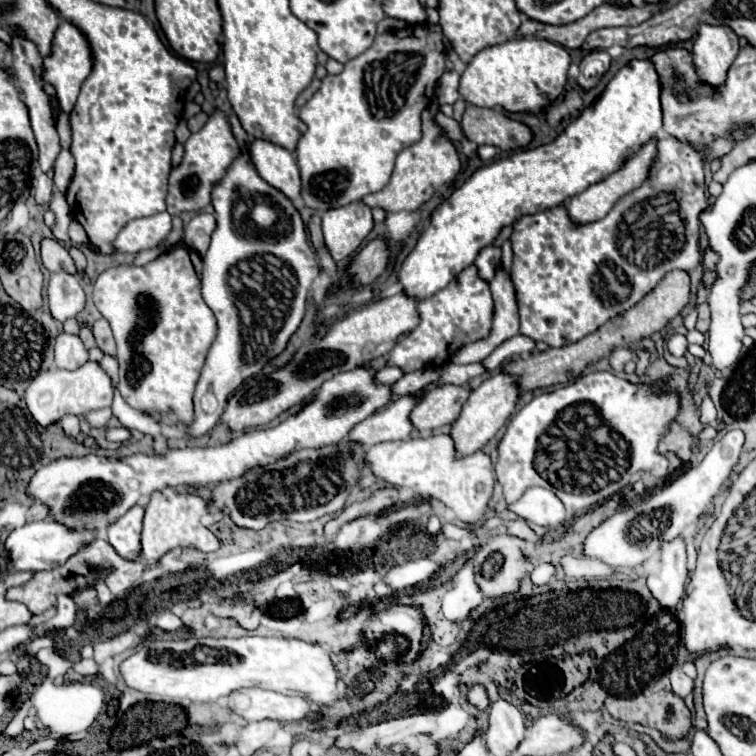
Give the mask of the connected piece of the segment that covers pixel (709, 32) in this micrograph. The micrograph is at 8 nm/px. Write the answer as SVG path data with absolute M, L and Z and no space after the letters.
M700 26L694 44L692 56L698 80L716 92L724 86L728 68L738 56L738 36L728 26Z

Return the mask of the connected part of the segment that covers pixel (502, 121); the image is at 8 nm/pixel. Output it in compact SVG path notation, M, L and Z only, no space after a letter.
M468 104L462 116L462 128L468 140L480 144L492 144L502 150L522 148L532 140L532 132L526 124L508 118L506 114L490 108L478 108Z

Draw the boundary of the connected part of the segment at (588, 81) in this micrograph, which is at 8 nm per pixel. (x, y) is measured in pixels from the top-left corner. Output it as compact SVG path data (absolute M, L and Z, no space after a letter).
M594 50L588 52L582 62L580 62L580 76L578 76L578 86L588 92L590 88L594 88L598 84L598 80L606 74L606 70L610 68L610 56L604 50Z

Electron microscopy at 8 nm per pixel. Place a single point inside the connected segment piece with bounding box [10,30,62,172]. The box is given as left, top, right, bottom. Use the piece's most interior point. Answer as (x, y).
(26, 60)

